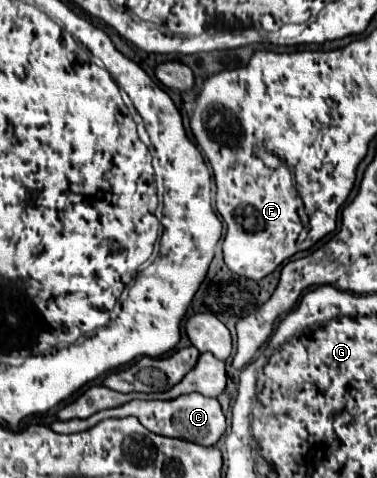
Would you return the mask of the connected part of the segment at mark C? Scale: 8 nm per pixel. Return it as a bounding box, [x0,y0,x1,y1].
[51,393,227,447]

